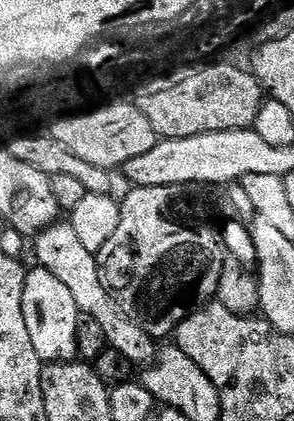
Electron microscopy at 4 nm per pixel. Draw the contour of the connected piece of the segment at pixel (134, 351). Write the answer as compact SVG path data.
M57 222L44 231L37 232L34 243L36 243L35 263L50 270L54 278L61 279L70 289L70 294L74 294L74 302L78 302L81 313L92 316L94 322L102 325L109 348L118 350L126 359L133 362L139 360L148 362L157 355L157 341L112 297L100 277L100 268L96 265L97 253L86 250L71 222Z

